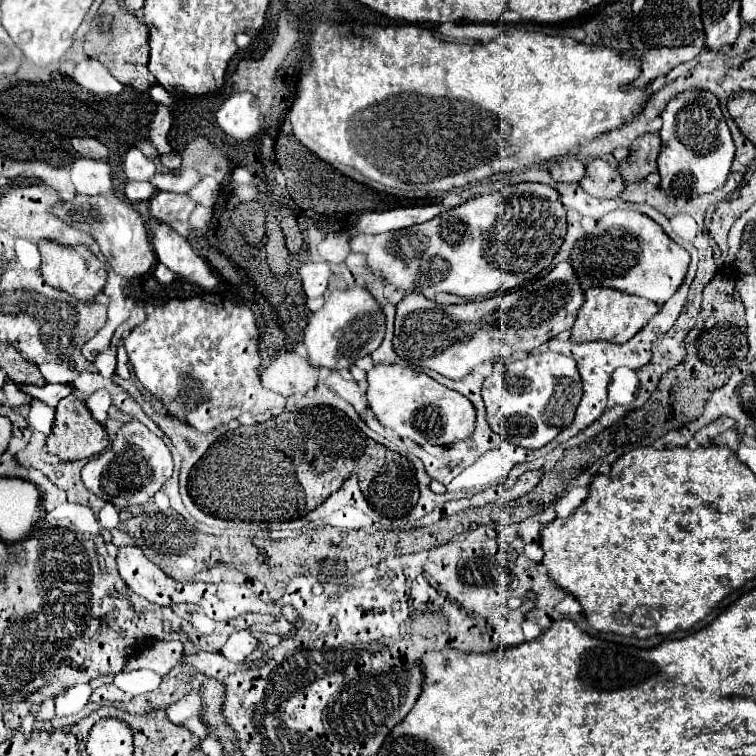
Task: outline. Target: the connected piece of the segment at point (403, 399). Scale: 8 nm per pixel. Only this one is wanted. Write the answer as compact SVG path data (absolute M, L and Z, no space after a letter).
M376 364L366 374L366 380L366 396L374 416L384 428L392 428L402 438L410 438L416 444L450 446L468 438L474 430L476 410L472 402L422 372L398 364Z

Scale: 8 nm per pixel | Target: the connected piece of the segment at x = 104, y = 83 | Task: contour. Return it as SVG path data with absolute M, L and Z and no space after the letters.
M86 58L76 64L74 82L92 94L118 94L122 84L110 74L110 70L96 58Z

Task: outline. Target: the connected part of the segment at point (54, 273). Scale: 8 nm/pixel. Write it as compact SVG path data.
M42 240L38 244L38 248L42 254L42 276L50 286L64 290L84 302L92 300L104 288L106 262L100 262L98 256L88 246L64 246L64 244L56 244L52 240Z

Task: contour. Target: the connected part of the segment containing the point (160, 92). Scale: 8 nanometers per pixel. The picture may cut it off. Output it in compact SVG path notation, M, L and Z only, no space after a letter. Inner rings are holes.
M154 86L154 88L150 90L150 96L152 96L152 100L154 100L156 104L164 104L164 106L174 106L174 100L170 98L168 90L164 90L162 86Z

